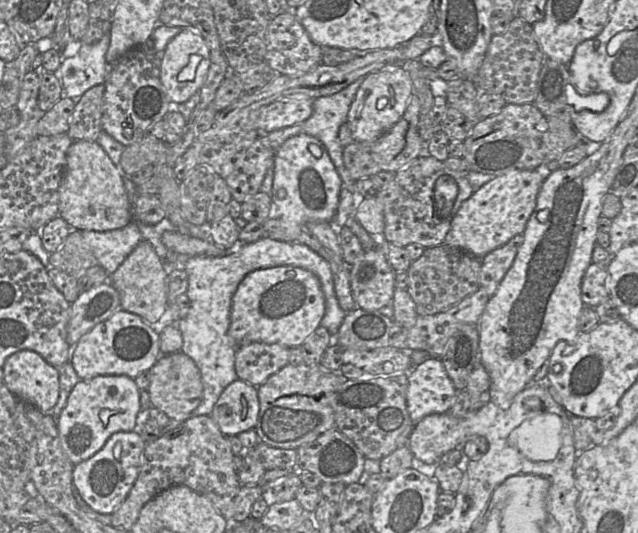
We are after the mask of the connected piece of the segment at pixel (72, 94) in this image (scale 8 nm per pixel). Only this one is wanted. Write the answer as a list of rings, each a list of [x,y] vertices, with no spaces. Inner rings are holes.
[[[110,32],[105,34],[97,43],[92,45],[82,44],[79,51],[73,56],[62,58],[61,66],[54,73],[61,82],[63,96],[75,102],[93,86],[104,84],[108,77],[108,63],[106,54],[110,45]]]

